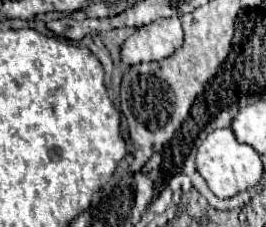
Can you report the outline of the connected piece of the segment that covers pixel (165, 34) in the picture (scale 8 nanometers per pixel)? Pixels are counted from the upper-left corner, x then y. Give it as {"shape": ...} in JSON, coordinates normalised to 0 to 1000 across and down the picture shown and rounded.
{"shape":[[[669,75],[579,93],[511,128],[459,198],[451,251],[474,286],[534,269],[602,269],[684,198],[684,119]]]}

